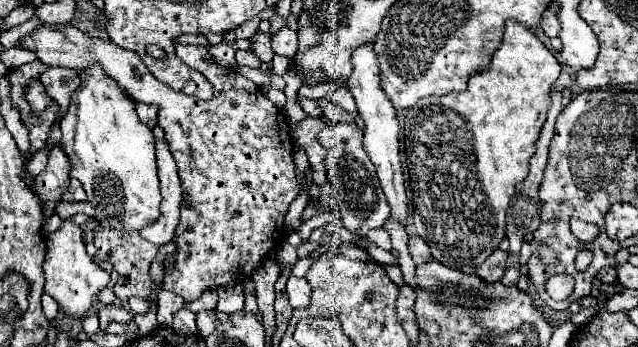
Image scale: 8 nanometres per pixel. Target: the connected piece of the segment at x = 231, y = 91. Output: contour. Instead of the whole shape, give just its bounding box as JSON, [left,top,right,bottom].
[17,24,301,302]

